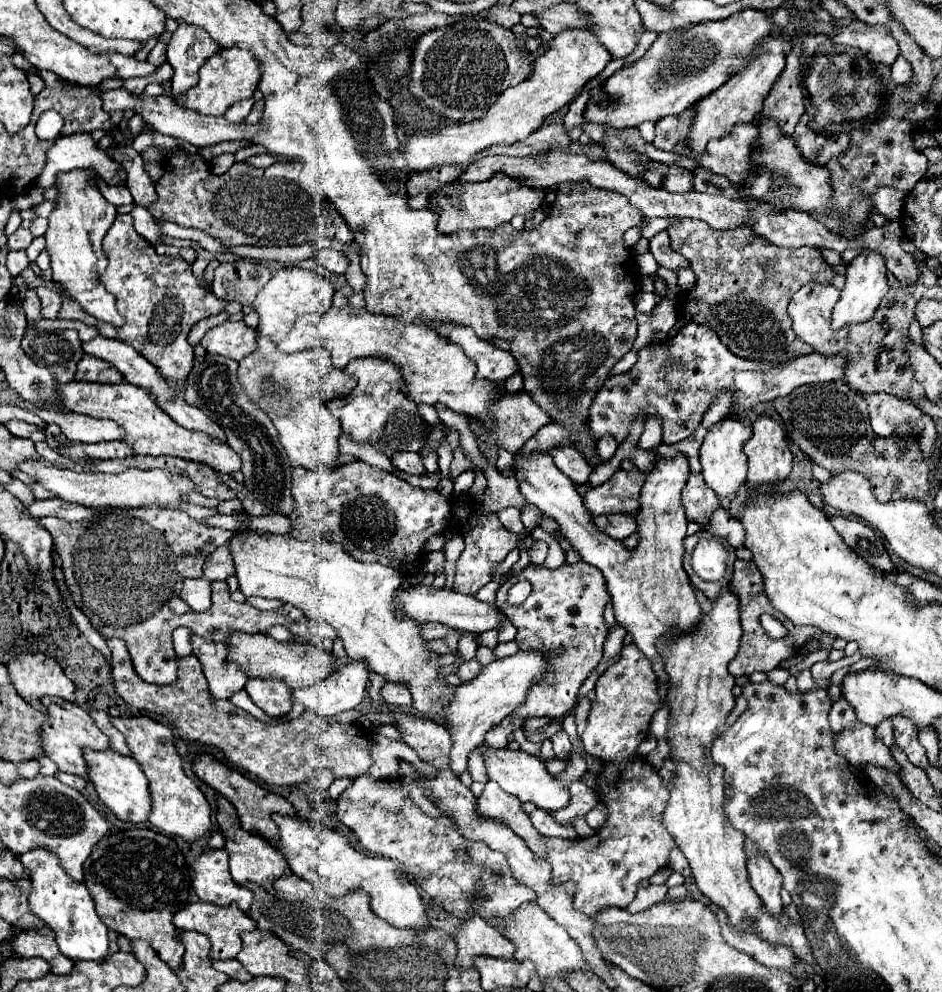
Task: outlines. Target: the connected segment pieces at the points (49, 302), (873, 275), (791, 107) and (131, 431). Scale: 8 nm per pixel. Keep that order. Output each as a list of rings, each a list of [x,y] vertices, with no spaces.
[[[38,288],[36,290],[40,300],[42,300],[42,318],[56,318],[60,306],[62,306],[62,300],[60,300],[60,294],[54,292],[54,290],[48,290],[48,288]]]
[[[864,250],[858,258],[854,258],[848,268],[846,268],[846,286],[840,292],[840,300],[836,302],[832,310],[832,330],[838,330],[846,324],[862,324],[868,322],[884,294],[888,292],[888,282],[886,282],[886,264],[884,258],[878,252]]]
[[[794,40],[794,52],[786,56],[786,68],[772,86],[772,92],[764,100],[764,110],[758,120],[774,120],[784,136],[792,136],[794,126],[804,114],[804,94],[798,82],[800,74],[800,40]]]
[[[72,380],[68,384],[56,382],[56,396],[60,406],[64,406],[70,412],[92,416],[92,418],[106,418],[114,420],[118,426],[124,428],[126,436],[124,442],[132,448],[134,454],[150,454],[150,456],[178,456],[186,460],[200,460],[208,466],[212,466],[218,472],[232,474],[234,470],[240,470],[240,456],[228,448],[226,442],[220,440],[208,440],[200,432],[186,430],[178,426],[160,406],[158,402],[140,386],[122,382],[122,384],[96,384],[96,382],[78,382]]]

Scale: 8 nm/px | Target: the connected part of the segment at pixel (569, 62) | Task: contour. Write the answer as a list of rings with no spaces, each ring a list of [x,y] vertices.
[[[574,28],[556,34],[550,40],[548,50],[536,58],[530,78],[526,78],[518,86],[508,88],[482,118],[444,126],[430,134],[408,136],[406,144],[400,146],[400,152],[408,162],[408,174],[426,172],[442,164],[468,164],[478,156],[478,152],[490,146],[514,144],[528,138],[534,130],[542,126],[542,122],[550,114],[560,110],[564,104],[572,102],[574,96],[584,88],[584,84],[596,78],[610,60],[610,52],[604,46],[600,46],[600,42],[588,30]]]

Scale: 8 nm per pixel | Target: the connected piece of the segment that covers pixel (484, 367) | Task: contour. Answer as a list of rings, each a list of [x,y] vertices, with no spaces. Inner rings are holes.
[[[434,324],[434,328],[440,332],[440,336],[450,338],[452,342],[460,344],[470,360],[478,366],[478,378],[490,380],[496,384],[506,382],[510,376],[514,376],[520,368],[514,360],[514,356],[506,350],[494,348],[486,340],[478,340],[478,336],[472,332],[472,328],[460,328],[450,324]]]

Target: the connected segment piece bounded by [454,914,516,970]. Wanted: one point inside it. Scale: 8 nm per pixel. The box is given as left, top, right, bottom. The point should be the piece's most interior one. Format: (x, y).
(475, 937)

